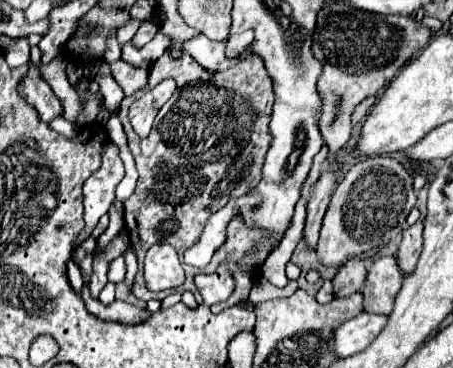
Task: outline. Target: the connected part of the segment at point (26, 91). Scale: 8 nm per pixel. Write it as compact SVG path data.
M29 62L27 68L29 70L23 76L23 80L19 82L17 90L23 96L23 100L37 110L37 114L43 122L51 122L55 116L59 116L63 112L61 100L53 94L53 90L43 80L39 68L33 62Z

